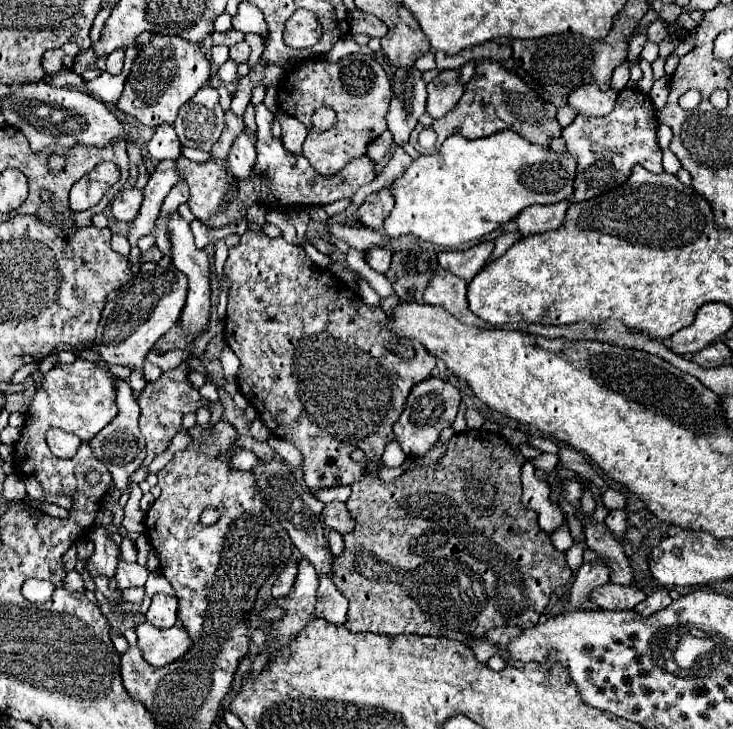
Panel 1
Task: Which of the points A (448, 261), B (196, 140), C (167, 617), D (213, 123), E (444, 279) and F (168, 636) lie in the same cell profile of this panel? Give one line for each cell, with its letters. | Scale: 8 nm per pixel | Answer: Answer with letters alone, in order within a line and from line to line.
A
B D
C
E
F

